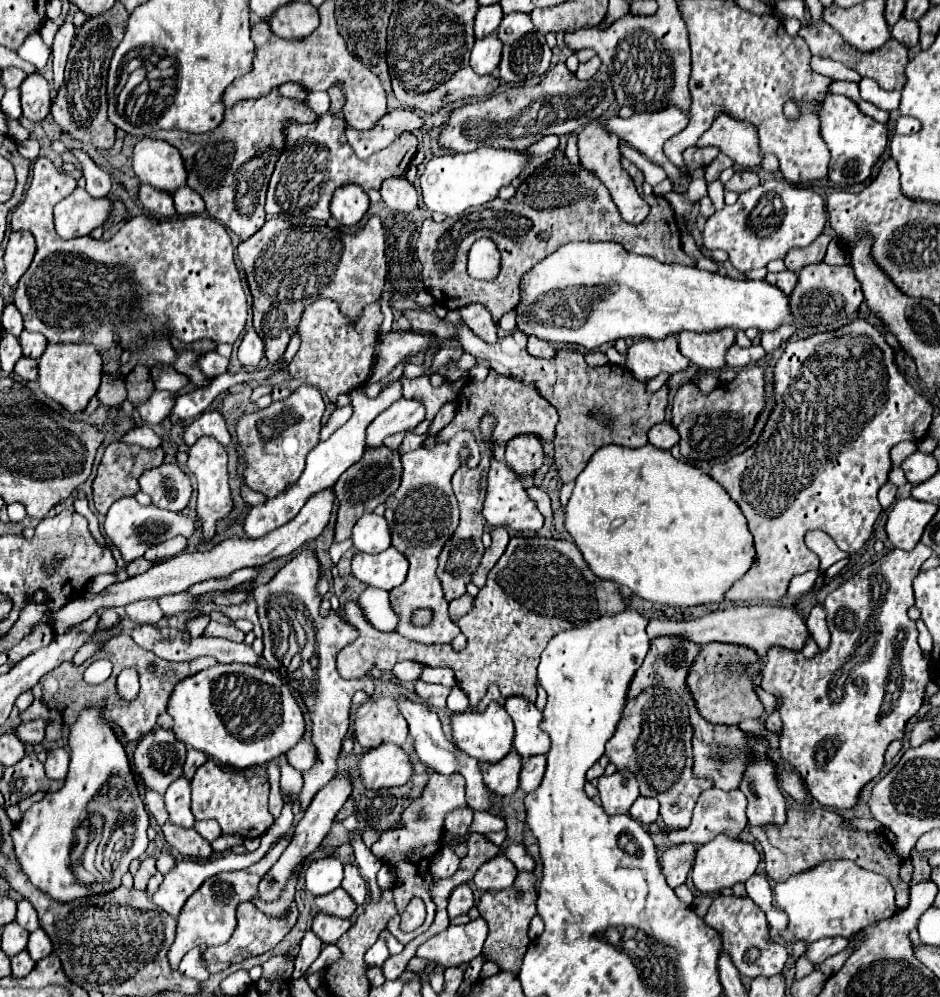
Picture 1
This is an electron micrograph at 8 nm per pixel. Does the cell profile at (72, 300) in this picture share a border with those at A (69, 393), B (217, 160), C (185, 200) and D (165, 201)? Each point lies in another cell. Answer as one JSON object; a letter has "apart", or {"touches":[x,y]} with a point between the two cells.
{"A":{"touches":[77,342]},"B":{"touches":[220,223]},"C":{"touches":[191,215]},"D":{"touches":[169,218]}}

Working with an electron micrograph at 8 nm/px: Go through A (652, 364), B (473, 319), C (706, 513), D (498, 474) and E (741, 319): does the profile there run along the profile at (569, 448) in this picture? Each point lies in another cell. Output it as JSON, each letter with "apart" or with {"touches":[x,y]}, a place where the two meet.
{"A":{"touches":[634,375]},"B":{"touches":[478,336]},"C":{"touches":[606,445]},"D":"apart","E":{"touches":[523,332]}}

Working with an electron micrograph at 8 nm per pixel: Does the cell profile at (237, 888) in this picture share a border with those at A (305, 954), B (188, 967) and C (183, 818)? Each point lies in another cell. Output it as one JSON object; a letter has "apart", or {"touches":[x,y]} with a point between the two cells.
{"A":"apart","B":{"touches":[184,955]},"C":"apart"}

